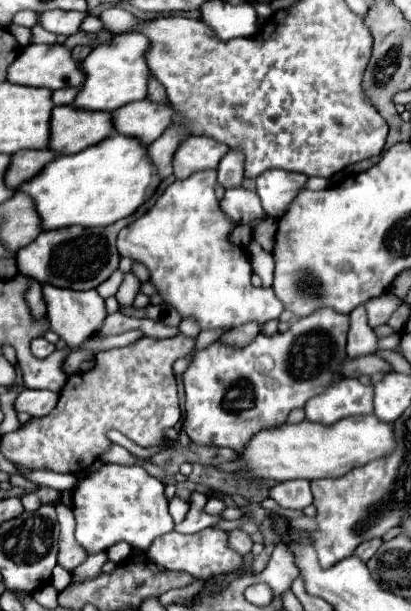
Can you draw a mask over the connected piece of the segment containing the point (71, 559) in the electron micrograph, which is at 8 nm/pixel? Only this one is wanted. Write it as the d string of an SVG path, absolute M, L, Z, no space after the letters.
M56 503L56 513L58 513L58 521L60 521L60 553L58 553L58 563L72 573L80 563L84 563L86 551L74 539L76 523L74 523L72 509L66 507L64 503Z

